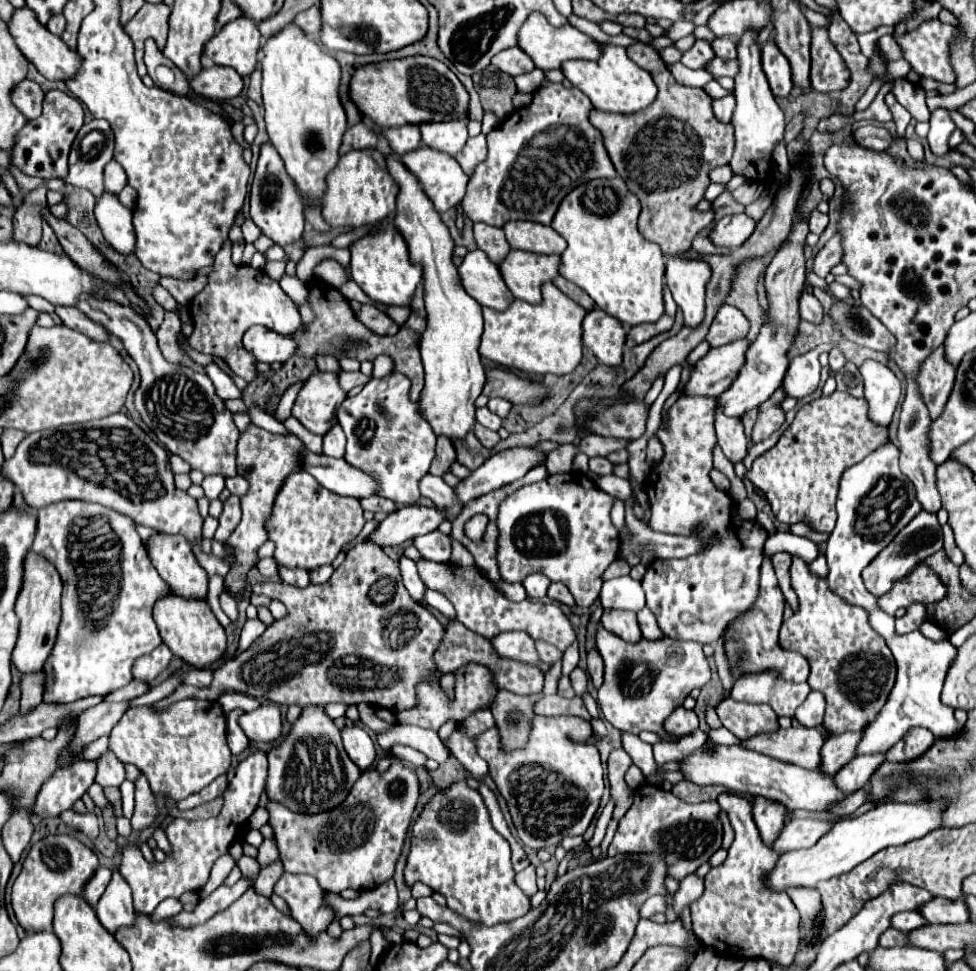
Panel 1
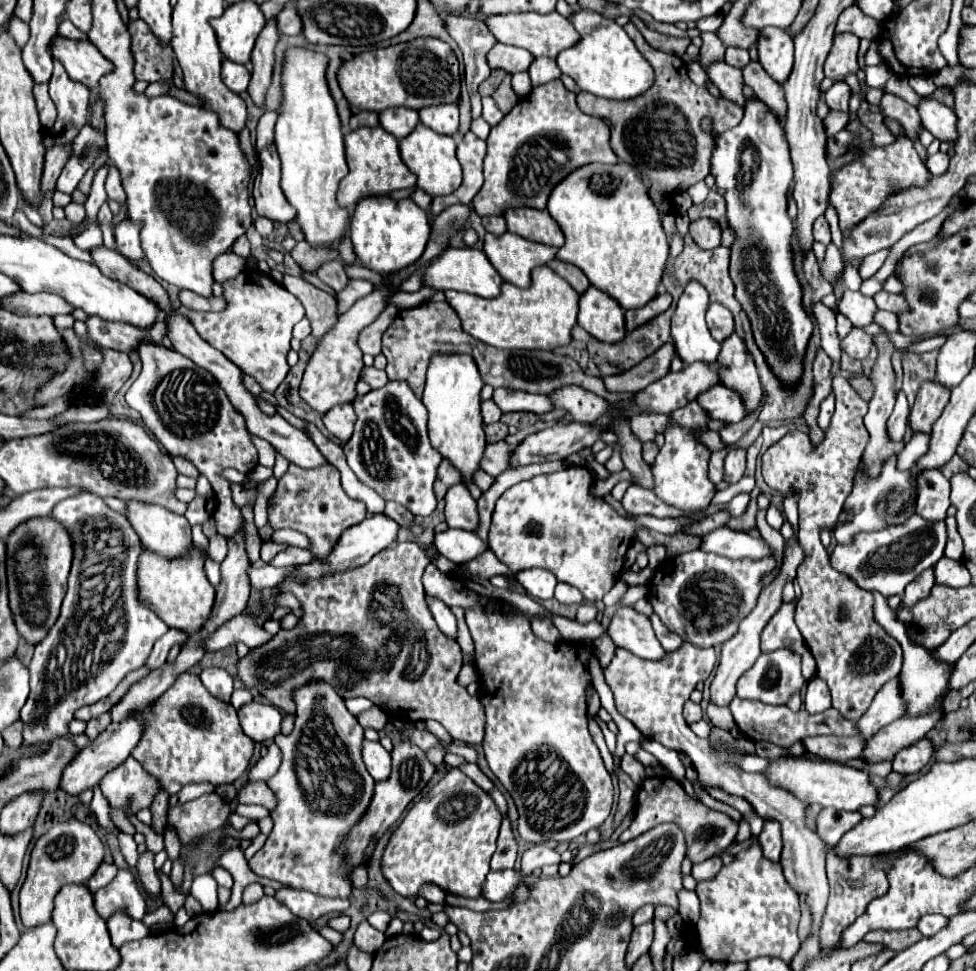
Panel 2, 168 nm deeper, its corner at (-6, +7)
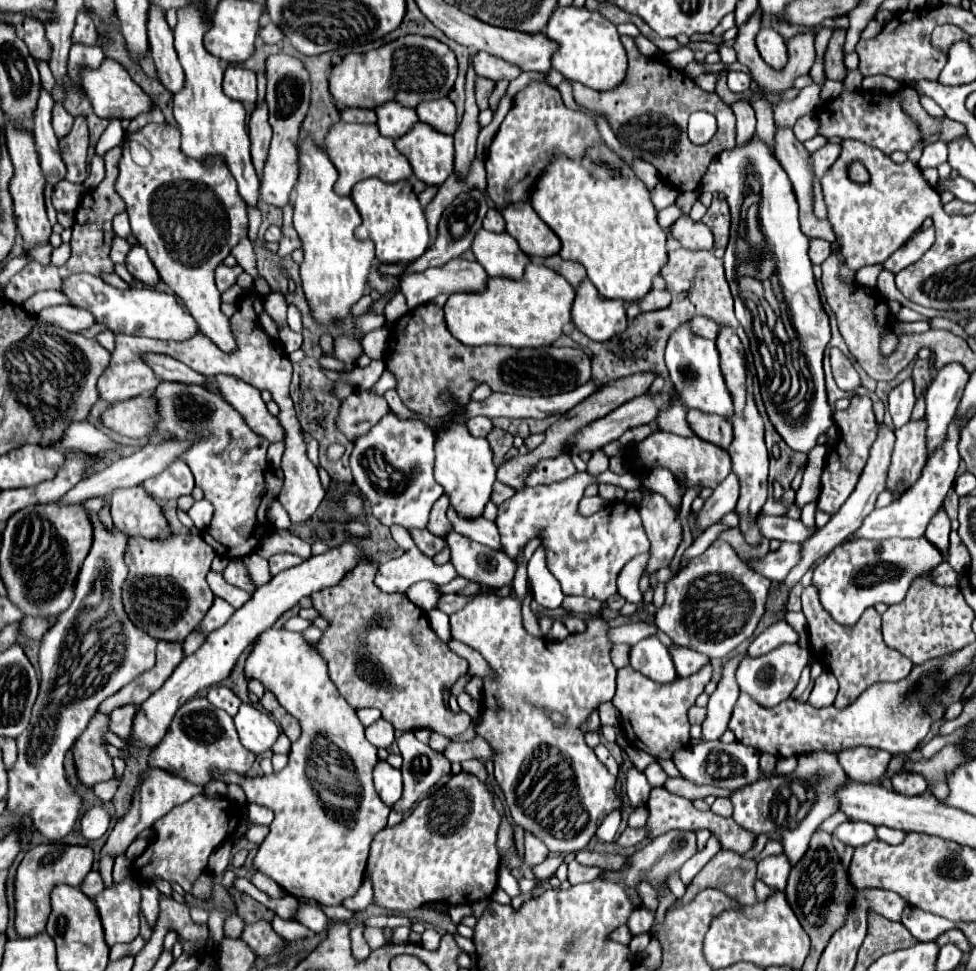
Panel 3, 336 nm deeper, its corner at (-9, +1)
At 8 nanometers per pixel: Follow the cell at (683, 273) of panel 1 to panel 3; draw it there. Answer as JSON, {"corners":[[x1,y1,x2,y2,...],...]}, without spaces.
{"corners":[[690,320,680,324,668,338,666,366,670,370,670,380,674,382,674,390,684,400,686,408,698,408,704,412,714,412,714,414,732,418,732,398,726,390,724,378,720,372,716,344,712,340,706,340,694,334,690,328]]}

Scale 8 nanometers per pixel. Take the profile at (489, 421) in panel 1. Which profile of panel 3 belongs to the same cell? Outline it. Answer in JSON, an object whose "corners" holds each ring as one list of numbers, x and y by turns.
{"corners":[[476,416,476,418,470,418,470,422,468,422,468,430,472,430,472,434,476,434,476,436,488,436,488,432,492,428,494,428,494,424,486,416]]}

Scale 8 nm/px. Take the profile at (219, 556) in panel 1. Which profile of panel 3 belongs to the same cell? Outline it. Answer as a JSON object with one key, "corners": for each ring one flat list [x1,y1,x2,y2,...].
{"corners":[[216,598,214,604,212,604,212,608,208,610,208,614,204,616,204,620,200,622,198,628,202,630,204,636,208,636,212,630,220,628,232,616,232,612,234,612,234,608,224,598]]}

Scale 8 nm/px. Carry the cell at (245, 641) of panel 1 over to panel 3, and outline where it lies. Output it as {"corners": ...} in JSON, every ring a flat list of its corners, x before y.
{"corners":[[292,616,292,618,288,618,286,622,284,622,284,628,286,630,292,630,292,632,302,632,304,628,308,628,312,622,310,620,304,620,304,618,300,618,300,616]]}

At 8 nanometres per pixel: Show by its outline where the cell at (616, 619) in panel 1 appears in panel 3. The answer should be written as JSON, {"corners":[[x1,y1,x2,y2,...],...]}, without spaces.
{"corners":[[656,636,644,638,632,646,630,666,656,682,672,682,676,678,668,648]]}

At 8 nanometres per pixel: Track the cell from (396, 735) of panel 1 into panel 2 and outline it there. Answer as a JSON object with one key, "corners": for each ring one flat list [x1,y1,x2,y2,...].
{"corners":[[465,764,465,766,461,766,461,770,463,770,469,778,473,778,473,780,475,780,475,782,485,790,485,792,491,792,491,790,493,790,495,784,493,784,493,782,491,782,491,780,489,780,481,770,479,770,477,764]]}

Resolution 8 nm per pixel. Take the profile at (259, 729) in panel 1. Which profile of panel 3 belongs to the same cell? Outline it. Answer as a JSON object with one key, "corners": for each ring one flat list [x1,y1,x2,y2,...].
{"corners":[[252,704,240,706,238,714,234,716,234,724,240,742,254,754,262,754,270,750,280,734,278,724,266,712,260,712]]}

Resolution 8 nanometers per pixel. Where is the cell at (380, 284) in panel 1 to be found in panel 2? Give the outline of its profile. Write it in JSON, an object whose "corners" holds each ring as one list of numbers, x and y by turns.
{"corners":[[371,196,369,200,361,200,349,226,349,236,359,262,381,276,387,276,389,272,401,270,419,260,429,240,429,232,431,226,427,214,411,198,395,202,389,196]]}

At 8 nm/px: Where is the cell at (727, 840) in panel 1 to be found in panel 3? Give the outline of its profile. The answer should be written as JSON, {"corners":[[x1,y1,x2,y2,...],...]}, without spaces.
{"corners":[[717,798,710,808,714,813,726,818,730,818,733,814,733,806,730,799]]}

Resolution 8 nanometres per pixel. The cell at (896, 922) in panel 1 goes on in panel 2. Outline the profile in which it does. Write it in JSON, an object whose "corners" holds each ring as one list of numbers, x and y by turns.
{"corners":[[929,914,929,916,923,916,923,918,919,920,917,928,919,928,919,932,921,932,923,936,933,936,933,934,937,934,941,928,945,928,947,922,949,922,949,920,947,920,945,916]]}

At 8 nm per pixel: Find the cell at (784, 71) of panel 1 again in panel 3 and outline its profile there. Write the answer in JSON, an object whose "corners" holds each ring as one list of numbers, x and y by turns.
{"corners":[[762,28,756,36,756,46,758,52,762,56,762,60,774,68,774,70,782,70,788,62,788,50,786,50,786,40,772,28]]}

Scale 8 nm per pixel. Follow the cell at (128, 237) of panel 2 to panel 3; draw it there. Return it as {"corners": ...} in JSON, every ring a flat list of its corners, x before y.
{"corners":[[140,244,130,246,130,252,126,254,126,268,142,284,154,286,160,280,154,264,150,262,150,258,146,254,146,248,140,246]]}

